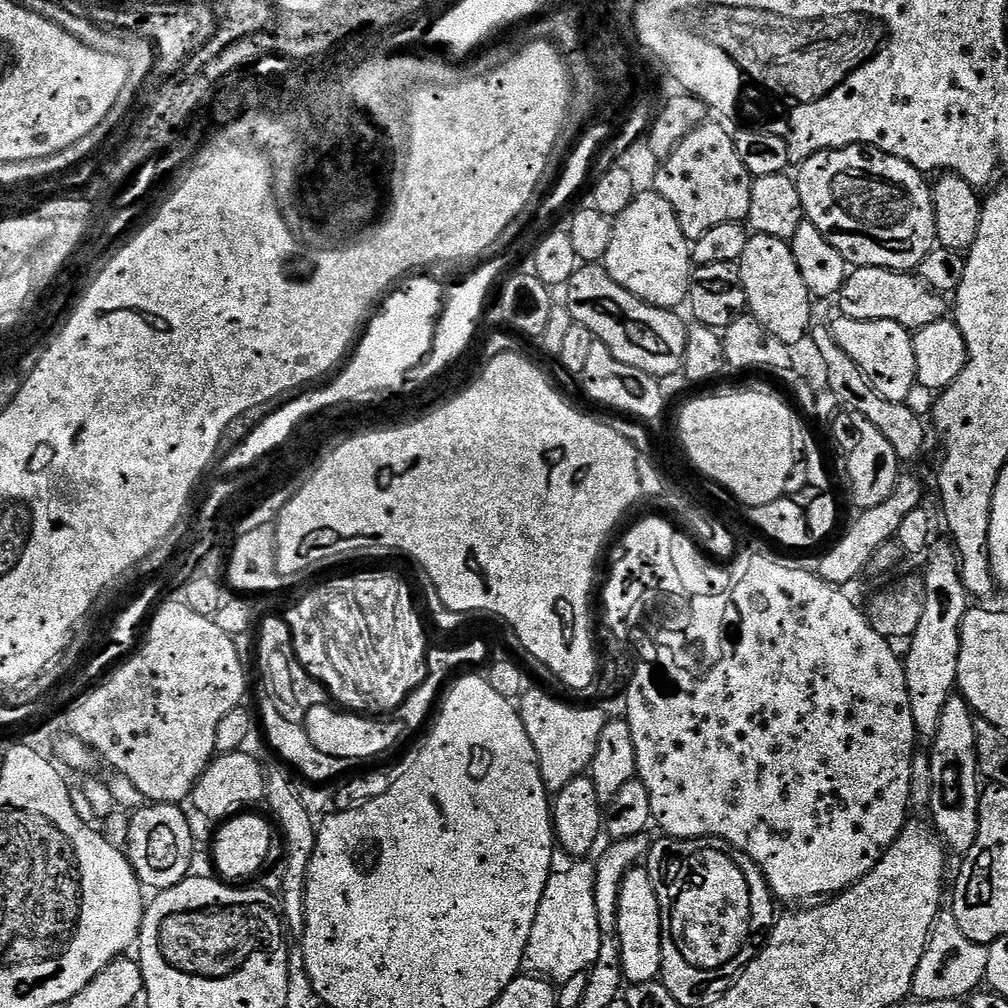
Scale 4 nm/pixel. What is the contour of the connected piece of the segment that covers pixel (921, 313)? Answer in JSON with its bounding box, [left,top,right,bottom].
[839,267,950,330]

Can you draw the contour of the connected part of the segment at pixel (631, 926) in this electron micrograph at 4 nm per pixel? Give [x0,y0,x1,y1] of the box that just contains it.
[616,867,662,985]

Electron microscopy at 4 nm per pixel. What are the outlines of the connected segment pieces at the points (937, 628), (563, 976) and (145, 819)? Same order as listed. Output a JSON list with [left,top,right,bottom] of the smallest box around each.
[[903,543,970,738],[523,851,600,986],[126,802,196,890]]

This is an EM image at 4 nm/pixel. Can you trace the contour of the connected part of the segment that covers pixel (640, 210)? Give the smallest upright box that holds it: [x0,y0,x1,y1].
[602,190,692,309]

